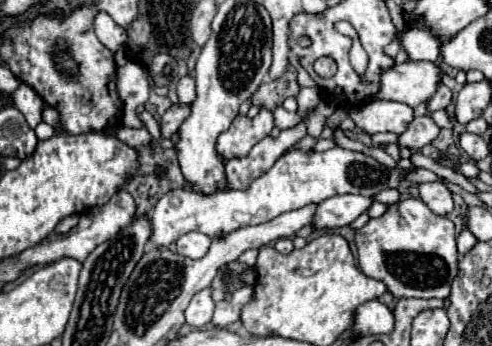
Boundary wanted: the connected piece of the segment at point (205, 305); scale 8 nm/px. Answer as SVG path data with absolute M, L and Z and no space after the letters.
M204 288L188 304L188 308L184 312L186 314L186 324L192 324L196 328L204 328L204 326L210 324L212 312L214 312L214 302L210 298L210 290Z

